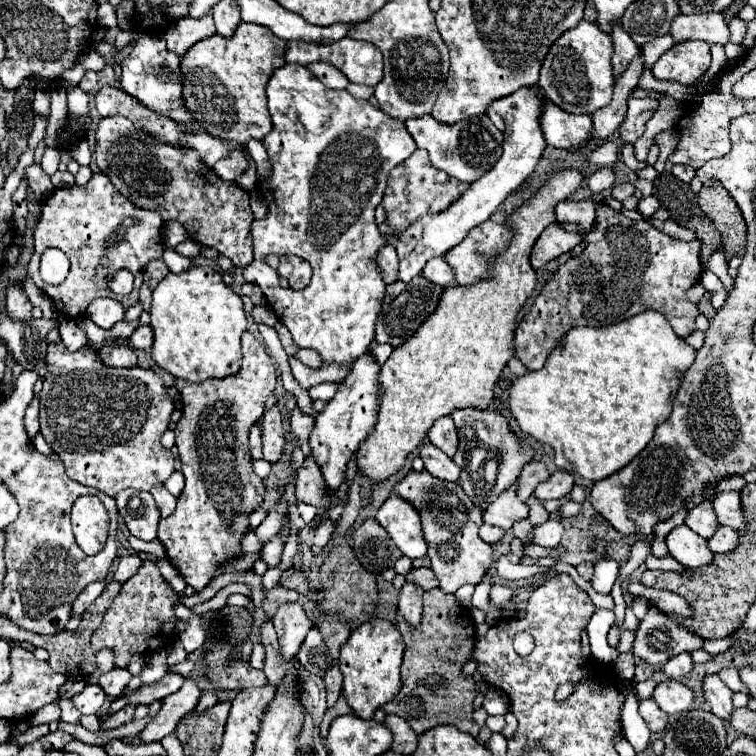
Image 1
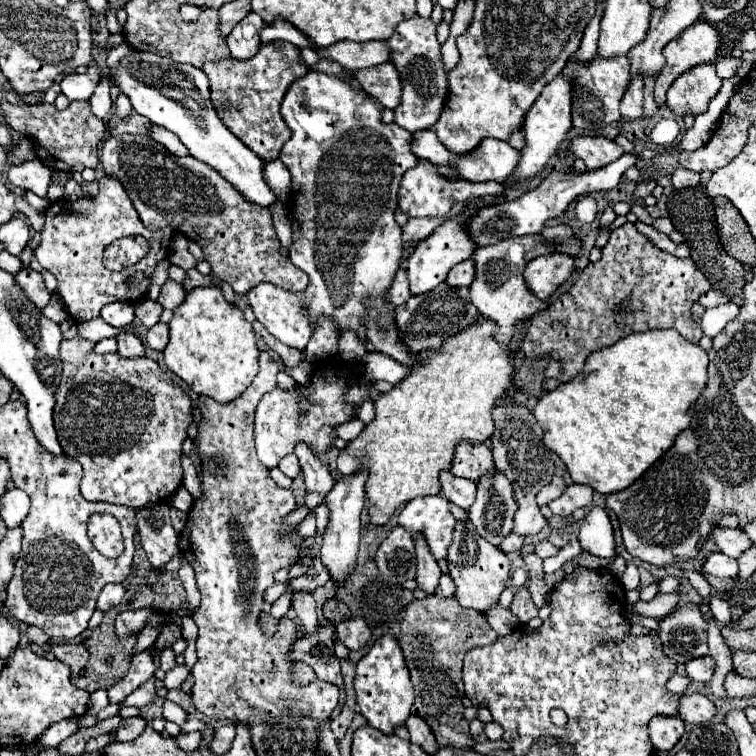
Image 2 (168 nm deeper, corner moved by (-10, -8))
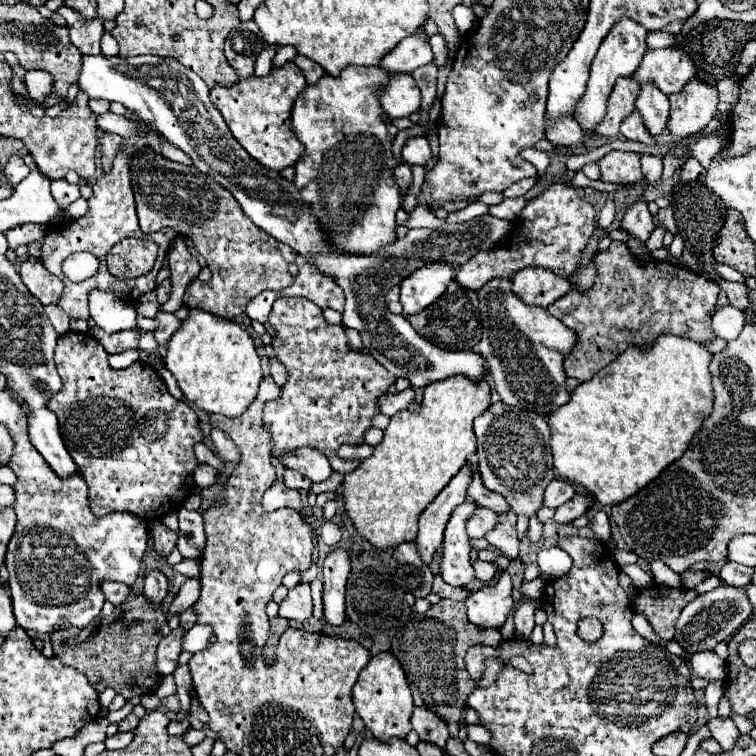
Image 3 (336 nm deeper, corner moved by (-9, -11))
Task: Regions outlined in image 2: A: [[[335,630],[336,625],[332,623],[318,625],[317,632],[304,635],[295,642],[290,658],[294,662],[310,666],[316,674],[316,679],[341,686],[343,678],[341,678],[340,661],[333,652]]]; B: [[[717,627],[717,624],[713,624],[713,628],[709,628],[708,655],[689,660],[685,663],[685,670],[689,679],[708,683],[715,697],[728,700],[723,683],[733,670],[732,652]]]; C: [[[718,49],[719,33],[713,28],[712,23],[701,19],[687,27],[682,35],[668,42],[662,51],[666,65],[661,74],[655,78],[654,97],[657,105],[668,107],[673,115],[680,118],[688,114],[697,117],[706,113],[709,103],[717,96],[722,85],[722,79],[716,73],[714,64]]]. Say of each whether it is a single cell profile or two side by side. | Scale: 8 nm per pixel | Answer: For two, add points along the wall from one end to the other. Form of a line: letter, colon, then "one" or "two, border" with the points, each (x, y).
A: one
B: two, border (708, 655), (714, 659), (715, 663), (715, 670), (708, 683)
C: two, border (713, 62), (705, 62), (700, 66), (683, 72), (666, 89), (665, 106)

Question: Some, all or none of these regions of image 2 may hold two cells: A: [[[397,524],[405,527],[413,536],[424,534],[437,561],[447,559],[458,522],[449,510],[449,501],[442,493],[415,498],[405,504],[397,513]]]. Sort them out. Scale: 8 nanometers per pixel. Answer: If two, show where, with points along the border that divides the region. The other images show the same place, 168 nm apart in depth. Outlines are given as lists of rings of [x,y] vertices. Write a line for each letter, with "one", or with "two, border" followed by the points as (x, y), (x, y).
A: one

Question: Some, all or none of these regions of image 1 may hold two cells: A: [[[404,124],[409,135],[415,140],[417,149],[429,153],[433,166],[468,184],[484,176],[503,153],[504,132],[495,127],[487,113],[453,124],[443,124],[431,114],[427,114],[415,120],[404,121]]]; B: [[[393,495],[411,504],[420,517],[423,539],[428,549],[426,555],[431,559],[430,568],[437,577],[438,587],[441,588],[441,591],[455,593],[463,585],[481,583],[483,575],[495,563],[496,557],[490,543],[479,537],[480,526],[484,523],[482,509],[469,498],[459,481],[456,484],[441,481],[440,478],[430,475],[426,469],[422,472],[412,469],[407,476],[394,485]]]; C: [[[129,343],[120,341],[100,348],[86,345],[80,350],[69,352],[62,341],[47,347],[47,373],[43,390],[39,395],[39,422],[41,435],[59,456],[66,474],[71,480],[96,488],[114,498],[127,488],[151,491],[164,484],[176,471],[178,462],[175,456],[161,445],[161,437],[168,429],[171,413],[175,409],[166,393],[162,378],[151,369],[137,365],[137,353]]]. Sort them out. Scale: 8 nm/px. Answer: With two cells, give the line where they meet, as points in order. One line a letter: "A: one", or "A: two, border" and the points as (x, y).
A: one
B: one
C: two, border (97, 348), (97, 357), (106, 365), (114, 367), (138, 365)

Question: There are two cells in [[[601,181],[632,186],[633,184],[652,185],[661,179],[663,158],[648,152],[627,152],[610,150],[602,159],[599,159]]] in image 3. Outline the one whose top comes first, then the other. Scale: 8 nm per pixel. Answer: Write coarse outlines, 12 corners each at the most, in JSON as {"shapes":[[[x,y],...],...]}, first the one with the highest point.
{"shapes":[[[610,150],[599,159],[601,181],[641,184],[640,154]],[[641,152],[644,185],[661,179],[663,158]]]}

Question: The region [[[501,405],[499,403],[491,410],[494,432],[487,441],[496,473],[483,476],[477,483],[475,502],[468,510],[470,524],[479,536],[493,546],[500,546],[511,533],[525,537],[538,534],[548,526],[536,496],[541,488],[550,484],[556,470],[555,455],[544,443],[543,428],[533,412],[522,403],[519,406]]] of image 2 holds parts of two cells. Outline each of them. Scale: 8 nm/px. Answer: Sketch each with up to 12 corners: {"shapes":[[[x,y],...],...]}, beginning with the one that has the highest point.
{"shapes":[[[522,403],[491,410],[496,471],[518,503],[512,533],[548,526],[536,496],[555,455]],[[496,471],[477,483],[470,524],[488,544],[511,535],[518,503]]]}

